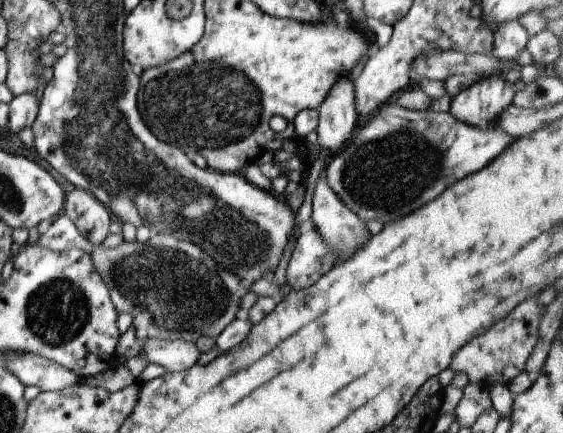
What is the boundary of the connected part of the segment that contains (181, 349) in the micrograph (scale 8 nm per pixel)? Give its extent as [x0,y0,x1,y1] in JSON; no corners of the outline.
[143,339,201,372]

